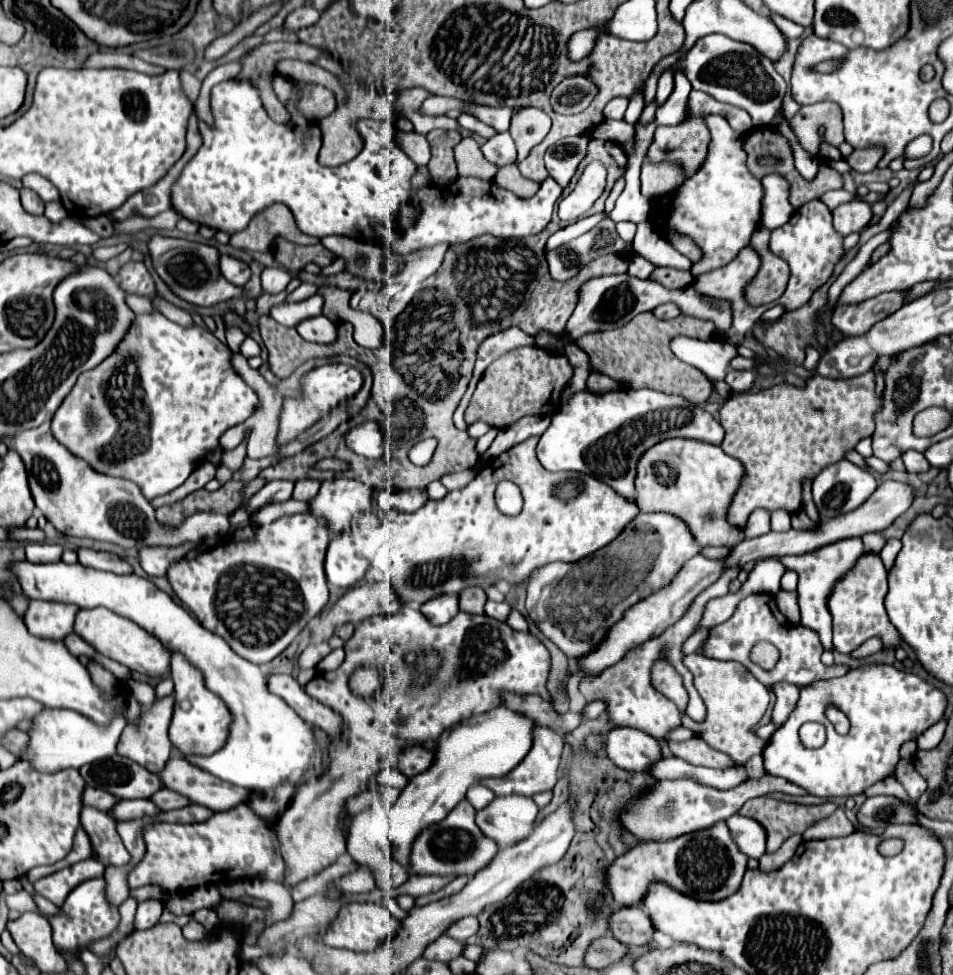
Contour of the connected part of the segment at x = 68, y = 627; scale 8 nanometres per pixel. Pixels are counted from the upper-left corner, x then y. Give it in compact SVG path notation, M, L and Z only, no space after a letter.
M29 600L29 606L23 614L23 622L27 630L35 636L63 640L67 634L73 632L73 618L77 610L79 608L71 604Z

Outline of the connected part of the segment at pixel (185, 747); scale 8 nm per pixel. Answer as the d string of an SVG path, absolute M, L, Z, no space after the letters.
M173 654L171 658L171 678L175 680L175 712L171 720L171 744L181 750L181 754L213 754L227 740L227 728L231 722L231 714L227 706L213 692L205 690L205 682L201 672L189 666L181 654Z

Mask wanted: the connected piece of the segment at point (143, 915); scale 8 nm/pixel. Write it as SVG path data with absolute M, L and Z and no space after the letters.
M145 900L139 904L135 914L135 930L149 930L159 922L163 906L159 900Z

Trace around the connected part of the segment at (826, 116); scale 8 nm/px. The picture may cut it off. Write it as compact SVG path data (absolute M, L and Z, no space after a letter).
M817 102L813 106L803 106L795 114L795 118L789 120L789 124L801 146L813 156L817 154L821 144L819 128L825 128L825 140L833 146L839 146L845 140L841 108L833 102Z

